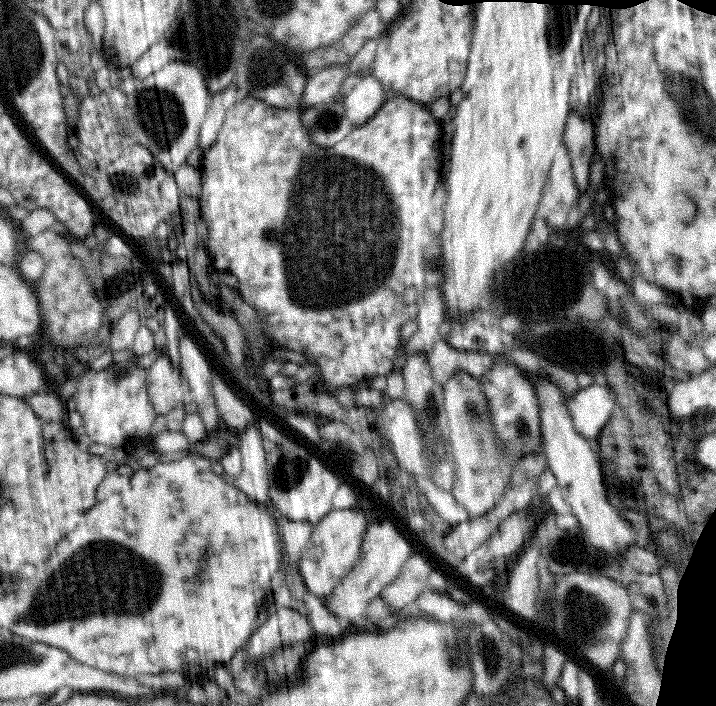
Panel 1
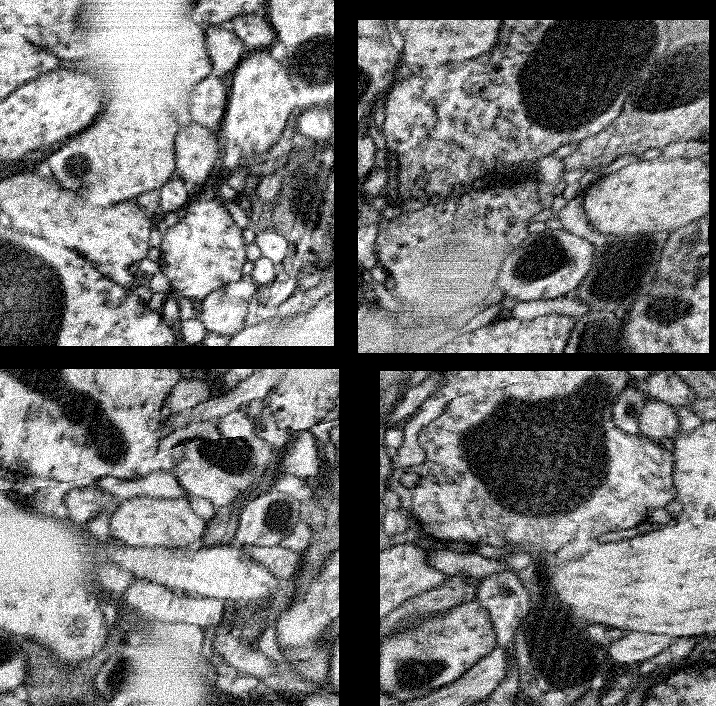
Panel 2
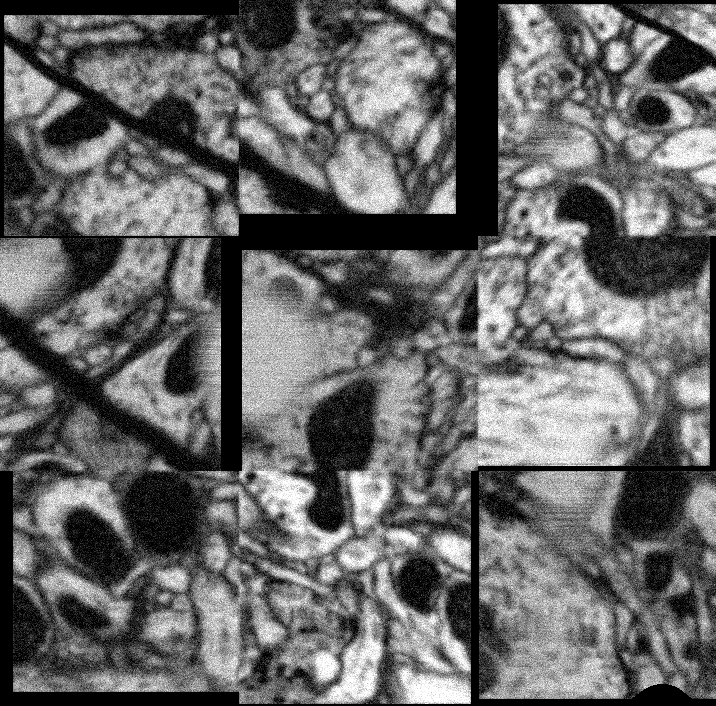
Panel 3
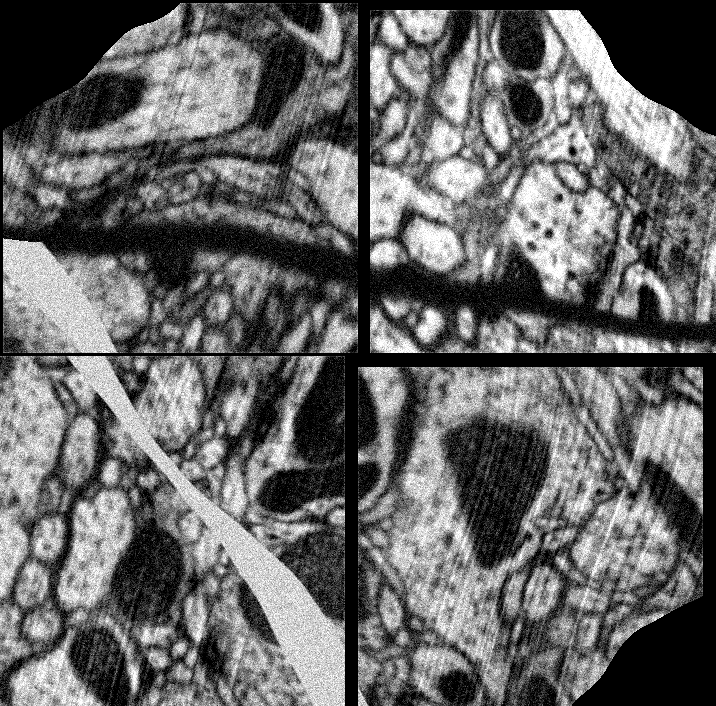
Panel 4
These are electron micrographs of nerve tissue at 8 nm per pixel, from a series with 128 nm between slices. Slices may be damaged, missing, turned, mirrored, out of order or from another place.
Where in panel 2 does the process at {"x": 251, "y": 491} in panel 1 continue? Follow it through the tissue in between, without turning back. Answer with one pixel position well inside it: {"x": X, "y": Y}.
{"x": 256, "y": 386}

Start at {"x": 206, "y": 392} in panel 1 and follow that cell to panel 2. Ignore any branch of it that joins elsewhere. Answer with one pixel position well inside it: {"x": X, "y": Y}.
{"x": 265, "y": 305}

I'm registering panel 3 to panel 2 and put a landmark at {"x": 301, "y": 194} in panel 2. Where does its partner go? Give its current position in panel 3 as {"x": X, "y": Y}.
{"x": 277, "y": 24}

